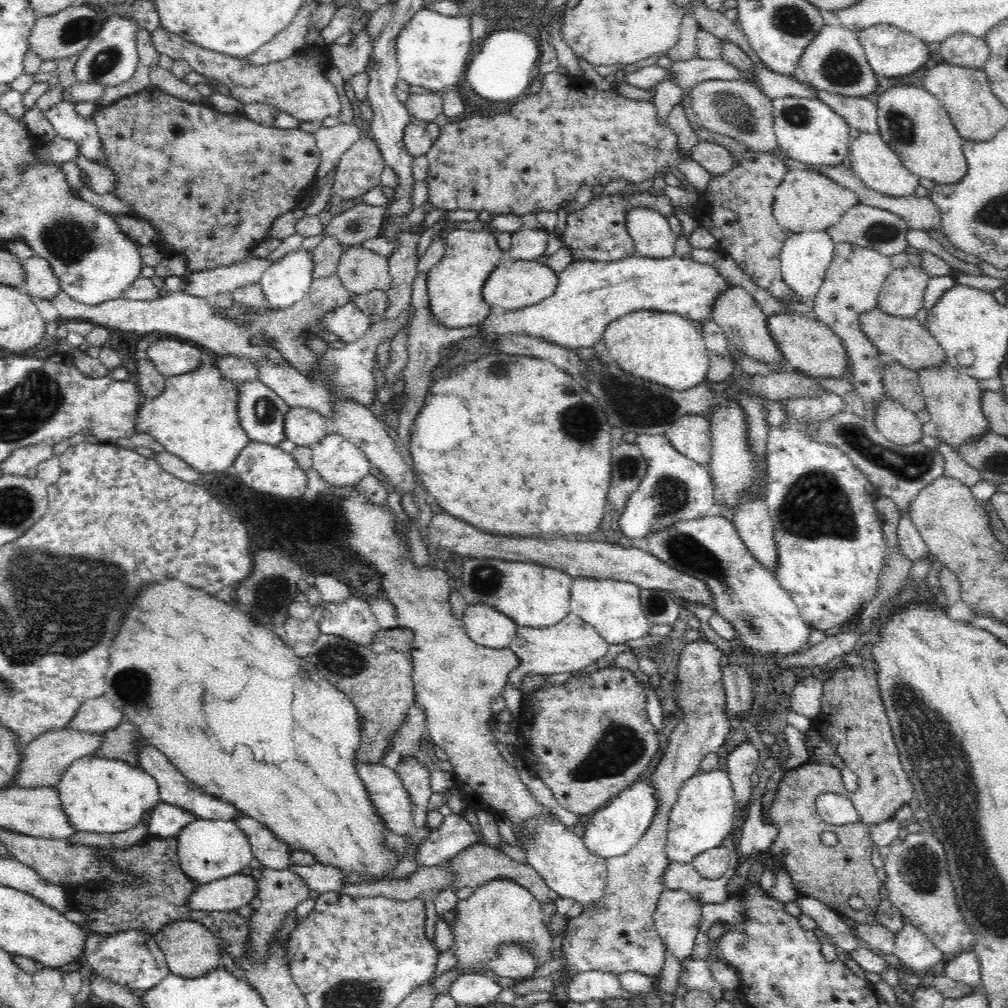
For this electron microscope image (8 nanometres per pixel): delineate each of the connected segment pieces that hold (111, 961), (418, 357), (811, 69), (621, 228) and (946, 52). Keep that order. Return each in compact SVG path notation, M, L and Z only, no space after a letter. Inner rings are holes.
M120 931L112 934L88 933L84 942L84 954L90 966L102 979L108 979L128 990L151 990L171 973L155 935L144 931Z
M426 271L419 272L412 285L411 305L415 313L408 331L408 364L406 364L406 368L403 370L404 395L406 395L406 400L404 400L404 406L402 406L402 410L400 410L398 415L399 426L396 431L398 438L400 438L402 443L406 446L410 446L410 434L412 434L410 430L412 430L412 424L414 424L414 420L416 420L416 414L418 414L420 408L424 406L424 400L426 400L426 396L428 396L430 387L433 386L433 381L435 380L435 378L433 378L433 370L441 364L440 360L443 350L460 339L476 336L478 330L480 330L480 325L467 326L463 329L450 329L440 324L440 321L438 321L438 319L432 315L432 311L430 311L428 285L426 285L427 278L428 273Z
M824 26L802 53L799 72L817 90L848 97L865 97L878 86L875 72L866 58L857 34L841 26Z
M652 188L649 191L639 191L631 195L602 193L599 197L594 196L581 210L567 213L565 229L560 239L563 246L570 248L573 262L578 262L578 260L614 262L614 260L622 260L636 254L634 241L626 229L626 212L638 206L653 208L664 218L670 218L673 215L672 203L668 195L665 192L654 195Z
M957 33L941 42L940 54L943 62L954 66L982 69L990 50L984 37Z

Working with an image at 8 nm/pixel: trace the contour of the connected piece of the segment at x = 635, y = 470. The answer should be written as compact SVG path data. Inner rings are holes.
M622 443L611 450L611 464L608 506L613 507L616 514L621 514L646 474L647 462L636 444Z

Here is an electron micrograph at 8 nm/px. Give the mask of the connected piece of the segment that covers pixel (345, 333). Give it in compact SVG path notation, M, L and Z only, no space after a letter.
M350 300L344 306L324 314L320 325L324 330L329 330L332 338L351 343L356 342L369 329L370 319Z

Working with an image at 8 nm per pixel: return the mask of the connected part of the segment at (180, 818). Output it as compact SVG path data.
M160 801L145 817L150 836L176 837L181 828L194 822L197 816L176 805Z

